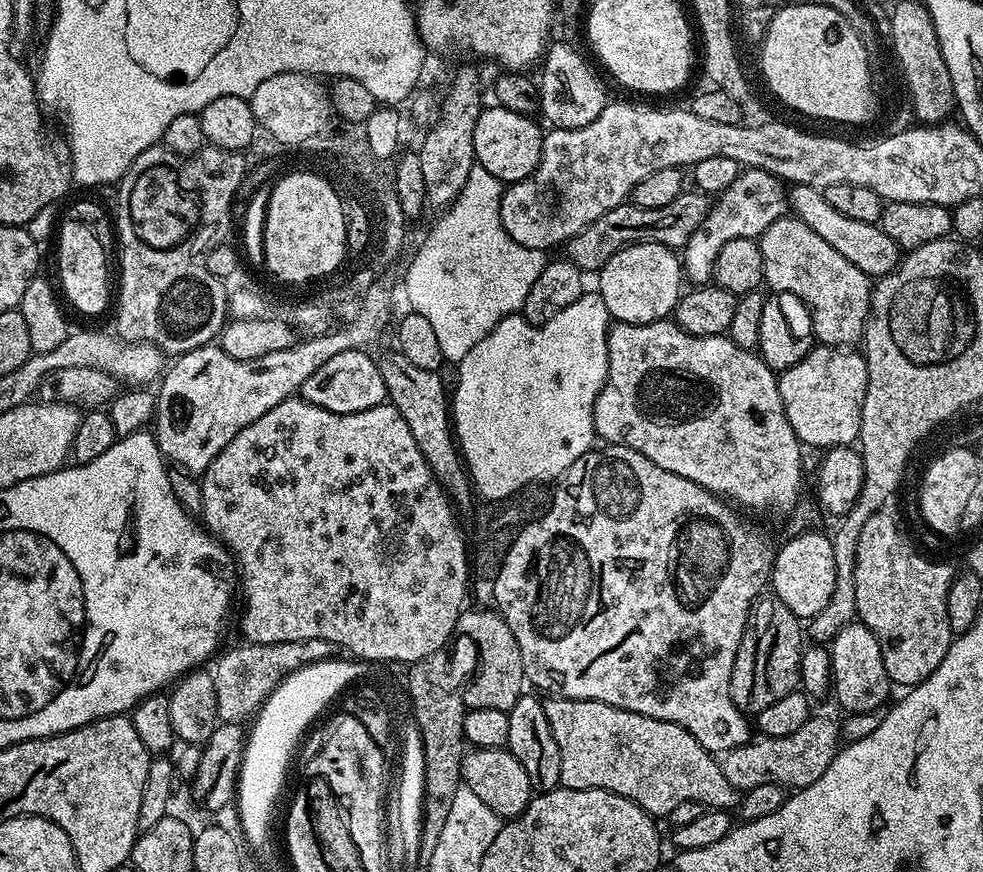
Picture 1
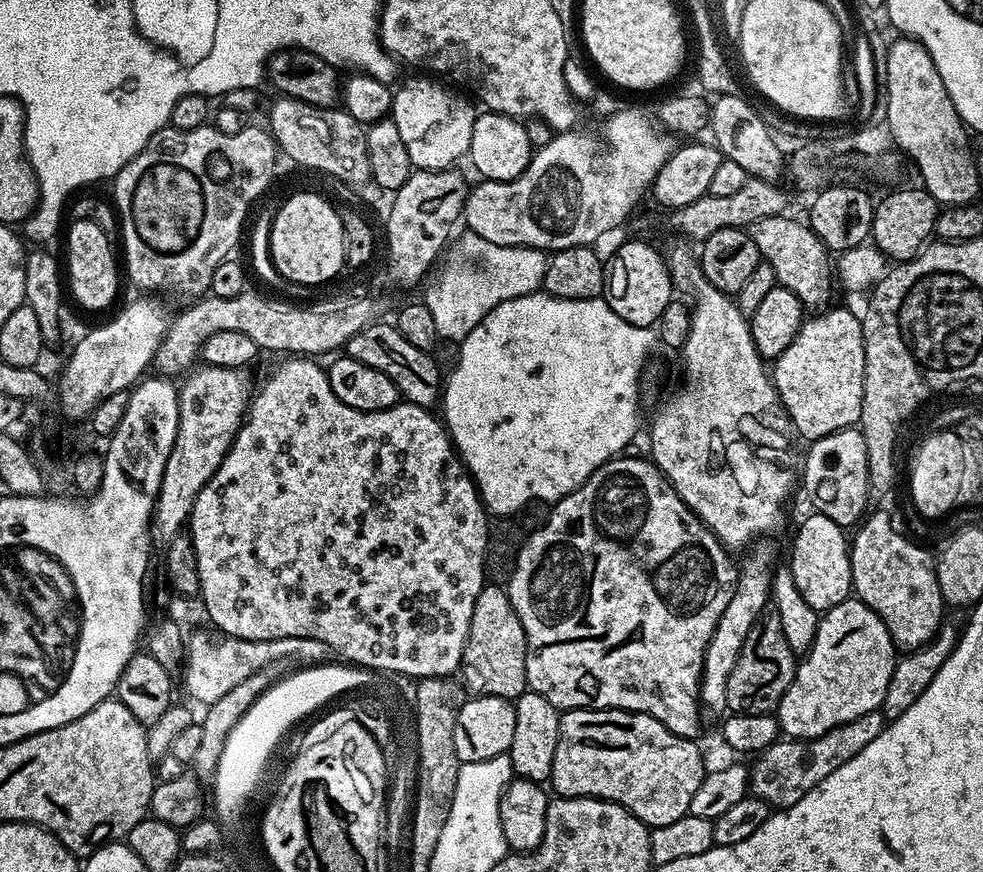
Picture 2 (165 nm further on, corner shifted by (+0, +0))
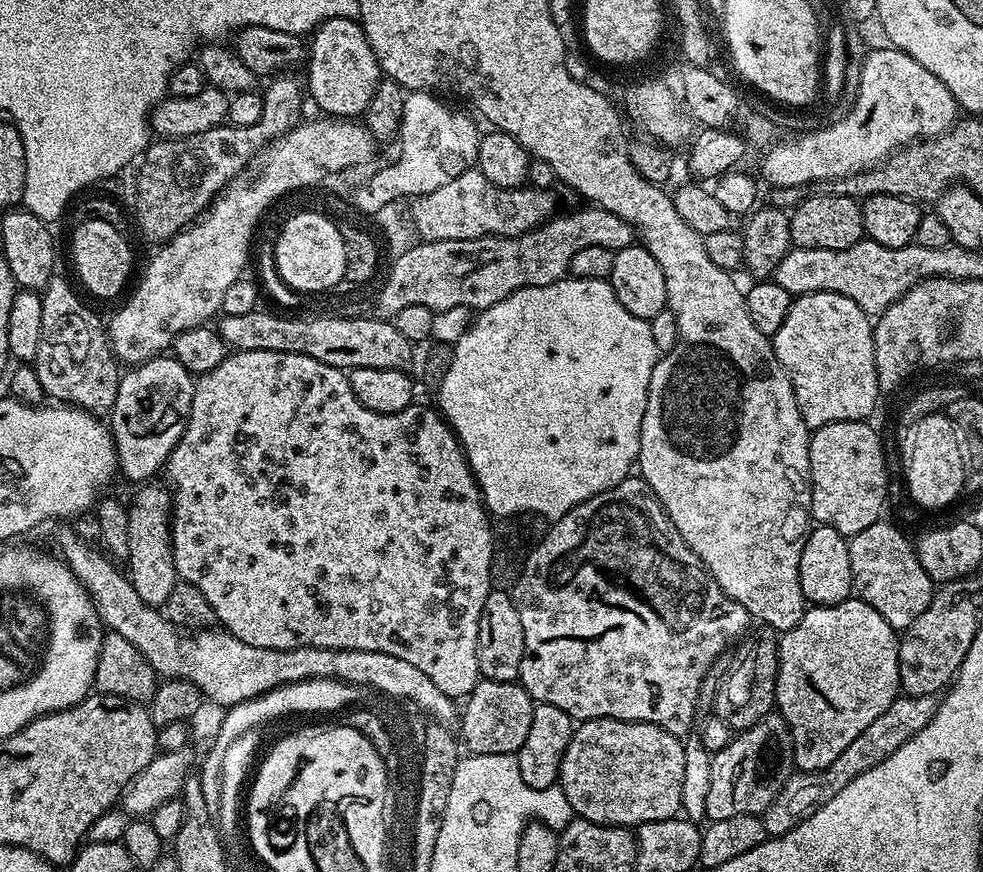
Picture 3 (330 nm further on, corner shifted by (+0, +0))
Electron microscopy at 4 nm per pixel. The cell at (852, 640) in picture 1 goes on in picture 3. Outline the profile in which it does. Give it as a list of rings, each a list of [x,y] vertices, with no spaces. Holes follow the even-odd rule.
[[[849,598],[843,600],[841,604],[809,607],[807,611],[805,611],[801,621],[779,637],[778,655],[780,665],[776,671],[775,707],[778,709],[779,716],[790,726],[792,749],[794,750],[792,763],[799,771],[822,772],[824,769],[830,767],[838,758],[838,754],[842,754],[842,750],[846,750],[846,746],[850,746],[850,742],[854,742],[854,738],[858,738],[858,734],[862,734],[862,730],[866,730],[866,726],[870,726],[870,722],[874,722],[874,718],[878,718],[882,715],[886,710],[886,706],[890,706],[896,701],[896,697],[901,691],[900,675],[898,674],[899,649],[900,641],[898,639],[897,630],[892,628],[891,624],[887,622],[882,614],[878,614],[878,610],[874,610],[874,606],[870,606],[865,600],[859,598]]]

